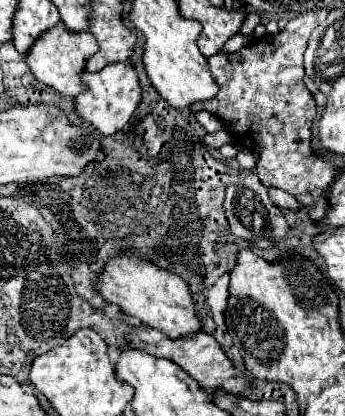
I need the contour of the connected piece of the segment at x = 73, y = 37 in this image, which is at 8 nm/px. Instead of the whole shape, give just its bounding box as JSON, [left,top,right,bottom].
[25,22,99,98]

